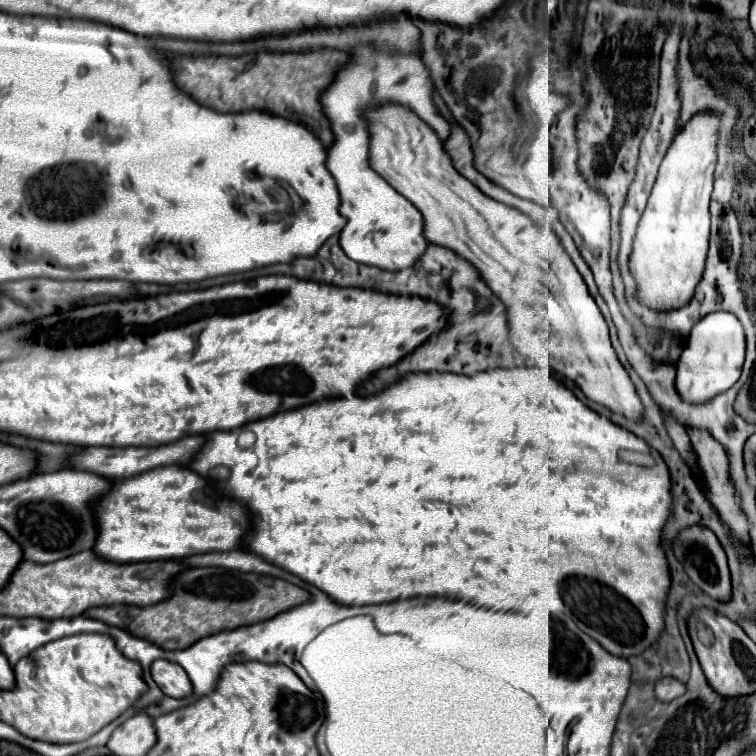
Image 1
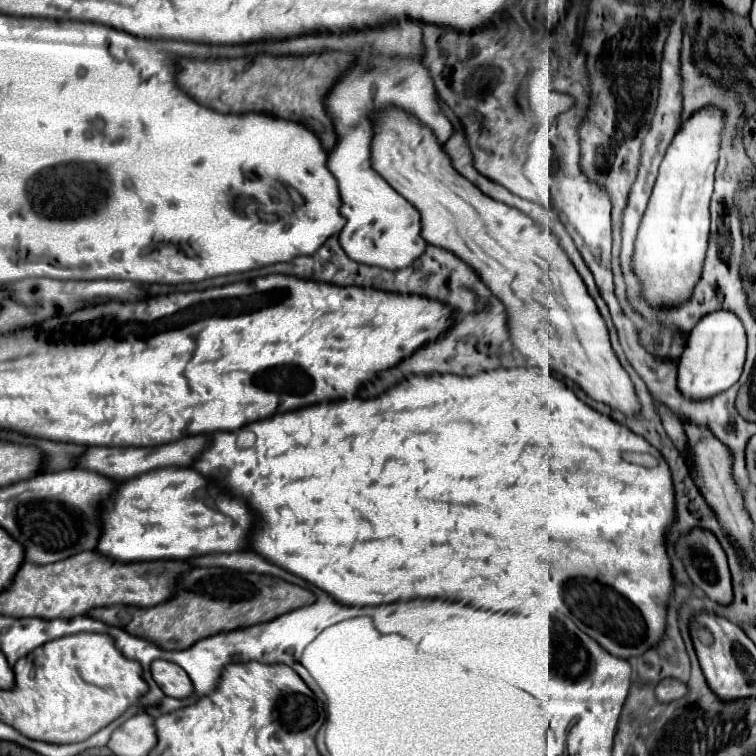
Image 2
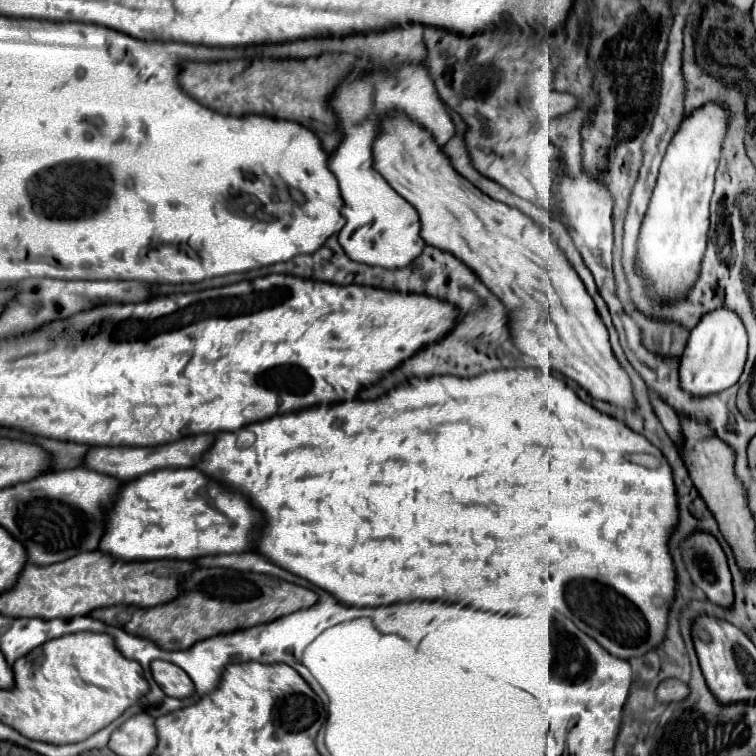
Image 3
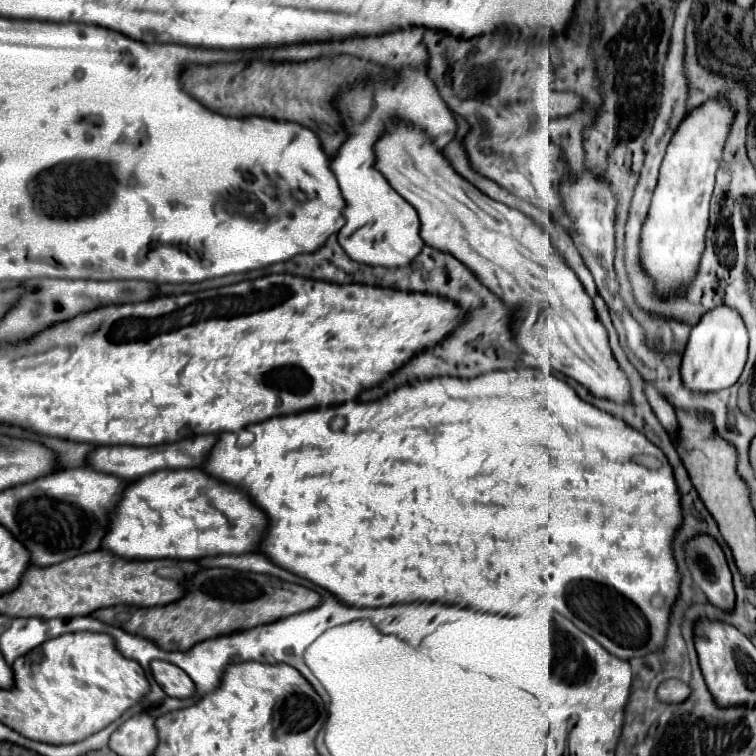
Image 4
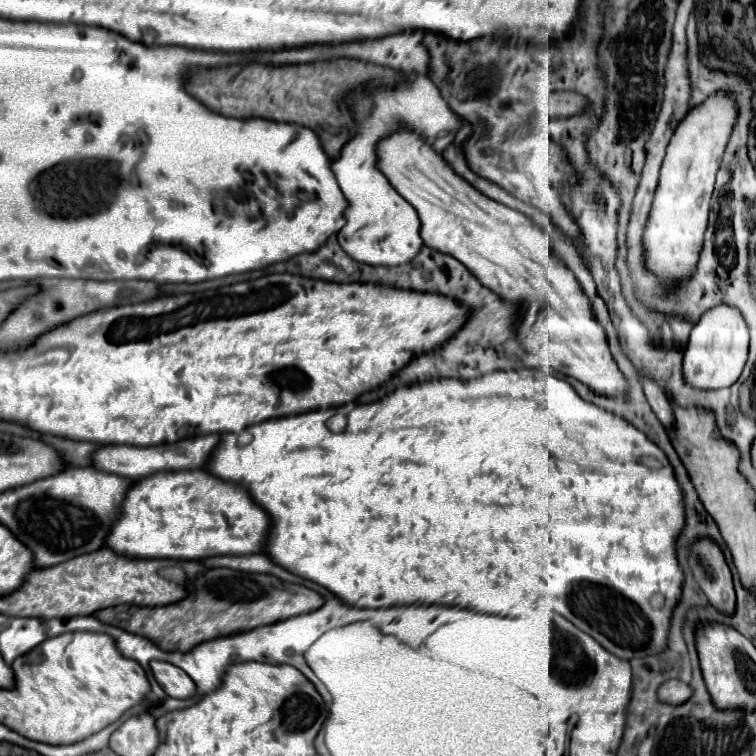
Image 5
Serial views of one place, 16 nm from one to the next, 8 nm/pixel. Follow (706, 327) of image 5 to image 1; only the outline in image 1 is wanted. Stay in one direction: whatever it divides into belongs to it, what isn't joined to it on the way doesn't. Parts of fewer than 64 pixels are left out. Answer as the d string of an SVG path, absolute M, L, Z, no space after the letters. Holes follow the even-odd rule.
M728 312L704 316L690 332L684 350L676 362L676 392L688 404L706 404L714 396L736 384L744 362L744 332L740 322Z

